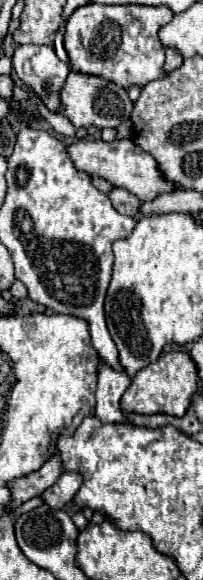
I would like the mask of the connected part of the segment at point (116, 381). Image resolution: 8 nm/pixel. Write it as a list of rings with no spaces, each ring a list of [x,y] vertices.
[[[101,362],[97,376],[99,376],[99,382],[97,382],[97,392],[95,392],[95,398],[97,398],[95,416],[105,424],[127,422],[121,410],[121,396],[131,384],[127,372],[117,372]]]

